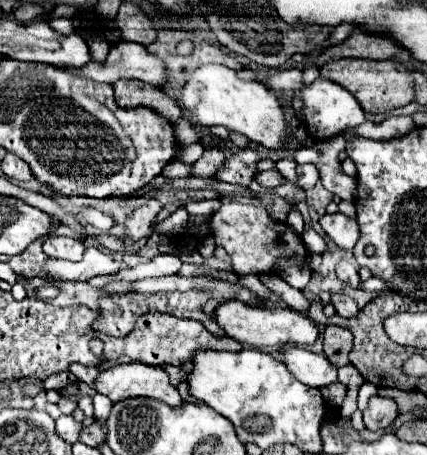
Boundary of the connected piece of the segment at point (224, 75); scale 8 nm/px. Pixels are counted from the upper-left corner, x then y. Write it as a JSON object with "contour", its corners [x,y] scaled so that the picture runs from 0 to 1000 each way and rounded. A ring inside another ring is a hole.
{"contour":[[[482,141],[464,149],[422,198],[417,229],[468,286],[482,286],[482,277],[529,277],[632,330],[665,330],[679,312],[665,237],[646,207],[604,176],[567,176],[534,145]]]}

